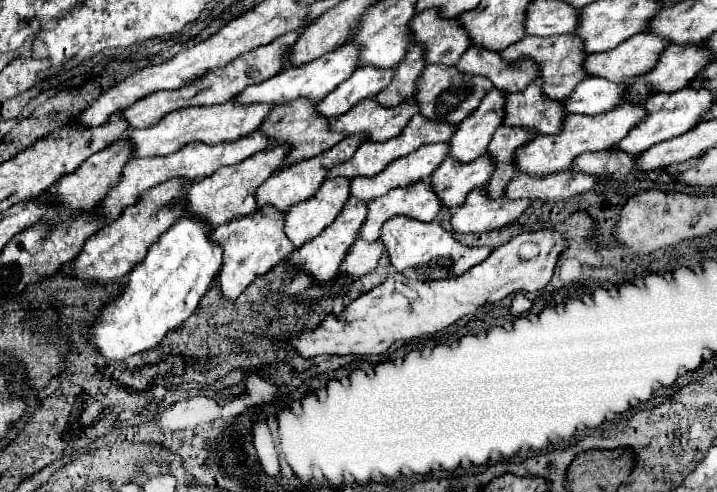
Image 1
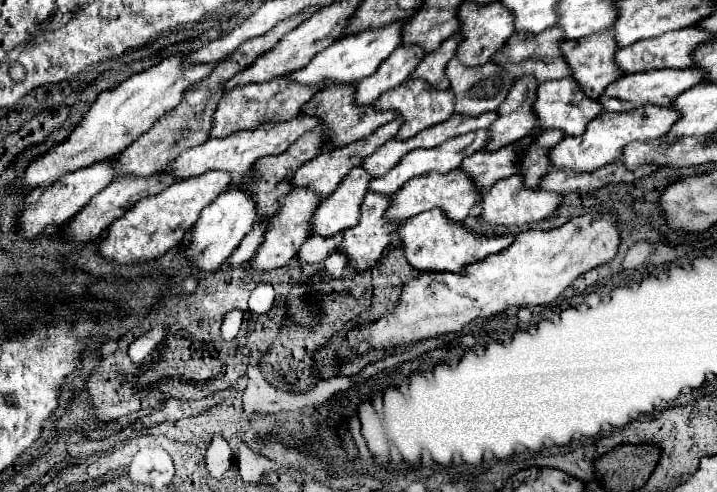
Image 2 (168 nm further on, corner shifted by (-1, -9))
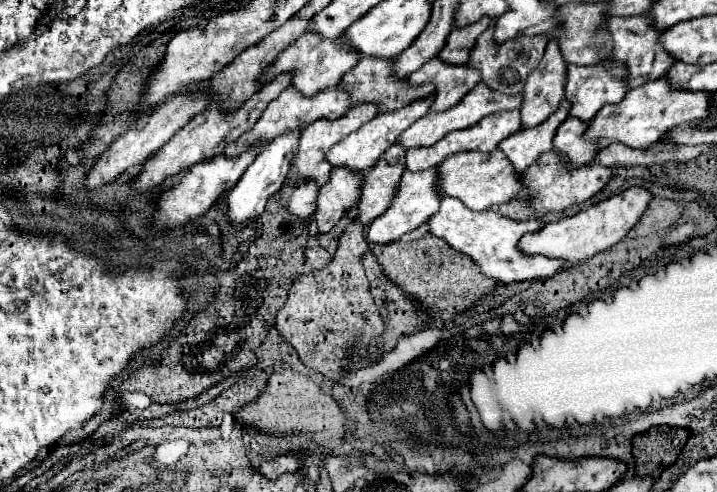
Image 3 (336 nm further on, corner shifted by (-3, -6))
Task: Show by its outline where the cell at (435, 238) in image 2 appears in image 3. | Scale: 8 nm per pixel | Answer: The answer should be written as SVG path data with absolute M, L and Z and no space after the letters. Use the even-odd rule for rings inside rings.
M445 196L441 200L439 212L429 218L427 226L429 226L429 232L433 236L443 238L459 254L469 256L479 266L479 272L483 276L493 278L493 280L503 282L503 284L533 280L533 278L541 278L541 276L553 276L553 274L557 274L559 270L565 268L565 262L551 260L551 258L545 258L545 256L525 256L517 250L517 242L523 234L535 232L543 226L539 220L515 222L515 220L505 218L505 216L493 212L493 210L471 212L457 198Z

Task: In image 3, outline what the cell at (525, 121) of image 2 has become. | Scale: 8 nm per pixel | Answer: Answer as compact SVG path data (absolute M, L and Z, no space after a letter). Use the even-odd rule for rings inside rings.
M557 42L547 44L539 66L529 74L523 86L521 122L523 128L533 128L547 120L563 100L567 64L561 58Z

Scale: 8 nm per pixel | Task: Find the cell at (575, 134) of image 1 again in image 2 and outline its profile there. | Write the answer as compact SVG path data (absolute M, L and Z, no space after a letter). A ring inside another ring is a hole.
M641 105L631 111L621 111L621 113L601 113L595 117L589 125L587 131L581 137L565 137L559 145L551 149L551 165L557 169L569 167L577 171L589 171L589 169L599 169L601 165L609 165L617 161L623 153L623 147L629 145L631 141L651 141L659 139L669 133L673 127L673 121L679 119L679 111L671 107L661 107L661 105Z

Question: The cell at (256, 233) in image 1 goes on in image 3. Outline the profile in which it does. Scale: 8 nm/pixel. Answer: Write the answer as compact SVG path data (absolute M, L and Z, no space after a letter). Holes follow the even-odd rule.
M333 168L327 184L319 188L313 220L317 224L317 232L329 232L343 214L355 204L359 198L359 182L363 174L351 172L347 168Z

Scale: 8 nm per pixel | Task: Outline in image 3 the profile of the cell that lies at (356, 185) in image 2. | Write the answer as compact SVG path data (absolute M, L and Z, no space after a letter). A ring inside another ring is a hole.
M391 146L377 162L375 166L363 174L361 184L361 196L357 204L349 210L349 214L355 210L355 220L361 224L371 224L373 218L383 214L387 204L391 202L391 196L395 192L395 186L405 170L405 150L401 146Z

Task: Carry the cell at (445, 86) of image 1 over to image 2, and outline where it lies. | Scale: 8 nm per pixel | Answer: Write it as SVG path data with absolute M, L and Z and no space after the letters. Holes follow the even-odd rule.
M451 59L447 65L447 77L451 81L451 89L457 95L455 113L465 113L465 115L481 115L487 111L495 111L505 101L509 89L513 87L513 79L509 77L509 73L501 69L501 65L497 65L495 61L477 67L467 67L461 65L459 59Z

